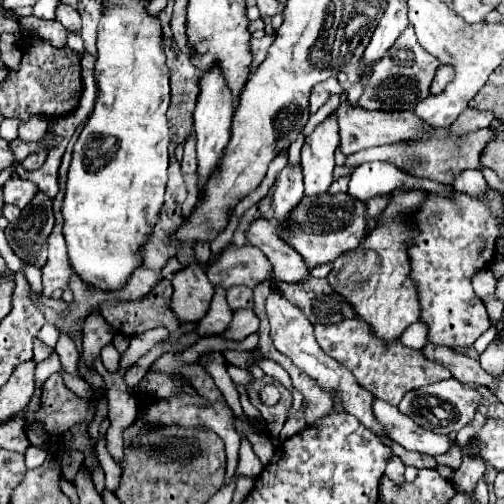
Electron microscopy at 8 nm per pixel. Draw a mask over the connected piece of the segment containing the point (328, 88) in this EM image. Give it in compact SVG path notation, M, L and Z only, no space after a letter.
M330 78L330 80L322 82L322 84L316 84L316 86L314 86L314 92L310 94L310 112L312 112L312 114L318 112L318 108L320 108L322 104L326 104L330 96L342 94L342 92L344 92L344 90L342 90L342 86L340 86L340 82L338 82L336 78Z

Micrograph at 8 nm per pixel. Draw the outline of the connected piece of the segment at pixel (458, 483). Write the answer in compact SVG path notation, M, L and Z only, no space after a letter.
M462 456L462 464L460 468L454 472L454 478L452 478L452 484L458 492L468 492L472 496L474 492L474 486L476 482L482 478L482 472L484 472L484 464L482 460L470 460L470 456Z

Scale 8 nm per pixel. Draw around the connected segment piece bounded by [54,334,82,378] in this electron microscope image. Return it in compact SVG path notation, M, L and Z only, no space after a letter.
M66 334L60 336L60 340L58 340L58 344L56 344L54 350L56 350L58 356L60 356L62 370L68 372L70 376L78 376L78 378L82 378L82 370L80 370L80 366L78 366L78 362L80 362L80 354L78 354L74 342L72 342Z

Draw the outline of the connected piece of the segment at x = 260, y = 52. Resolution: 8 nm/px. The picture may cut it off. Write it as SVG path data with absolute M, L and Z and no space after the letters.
M264 36L264 38L260 38L260 40L256 40L256 38L250 40L250 48L252 48L252 64L250 64L250 72L252 72L254 68L258 68L258 64L266 58L266 52L268 52L272 40L274 40L274 36Z

